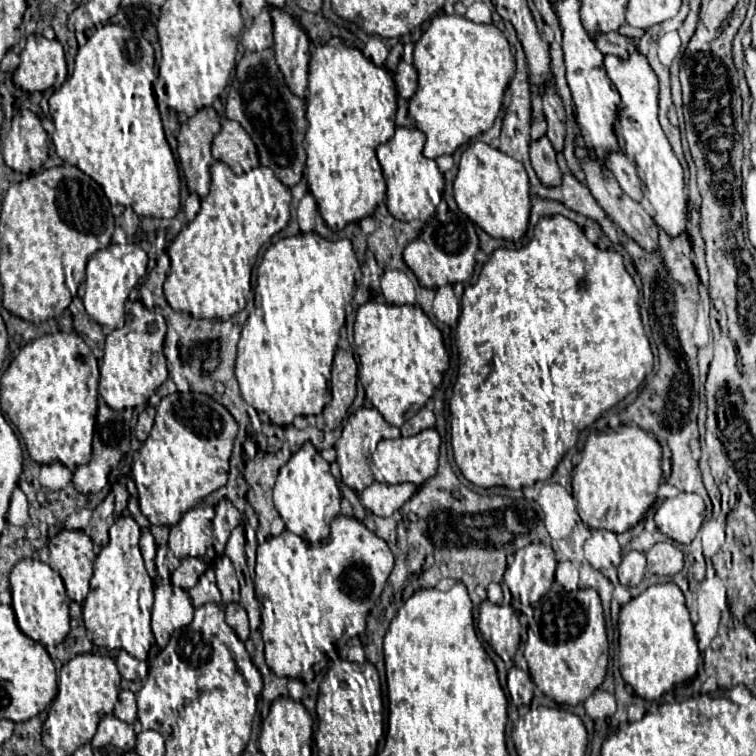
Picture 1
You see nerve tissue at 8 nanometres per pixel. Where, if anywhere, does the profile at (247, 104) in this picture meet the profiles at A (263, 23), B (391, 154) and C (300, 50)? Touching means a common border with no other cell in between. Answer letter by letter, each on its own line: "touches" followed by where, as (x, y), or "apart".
A: touches (259, 51)
B: apart
C: touches (284, 78)

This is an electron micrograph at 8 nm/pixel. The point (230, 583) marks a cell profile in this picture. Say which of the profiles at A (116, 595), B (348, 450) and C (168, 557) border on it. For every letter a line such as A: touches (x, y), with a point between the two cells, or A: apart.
A: apart
B: apart
C: apart

